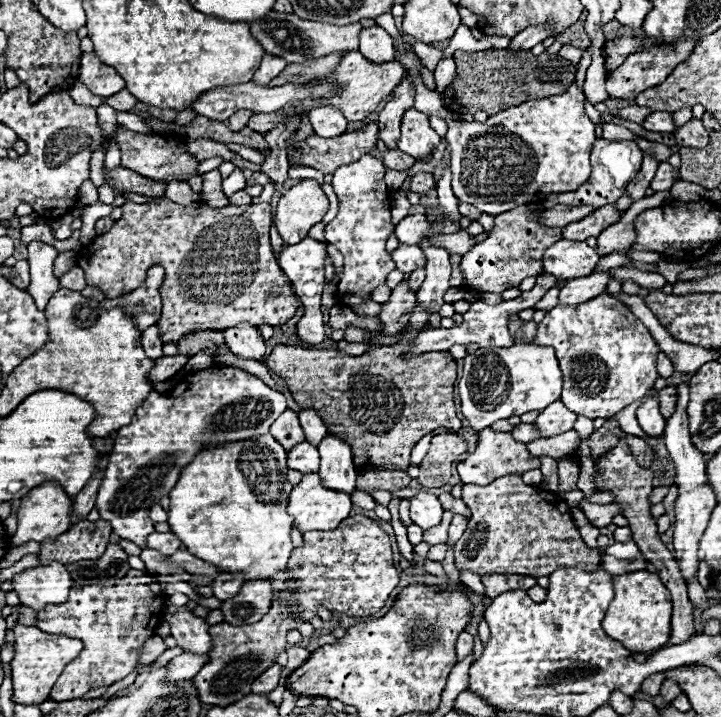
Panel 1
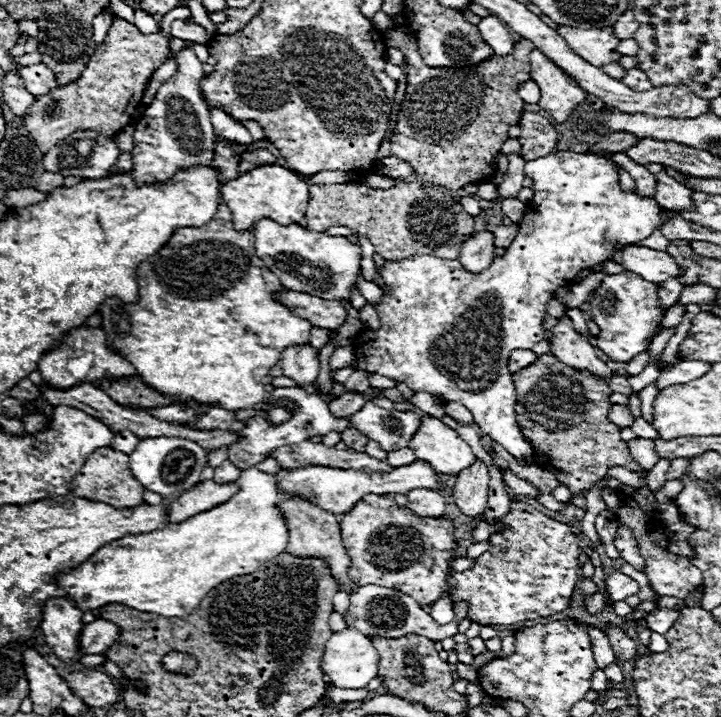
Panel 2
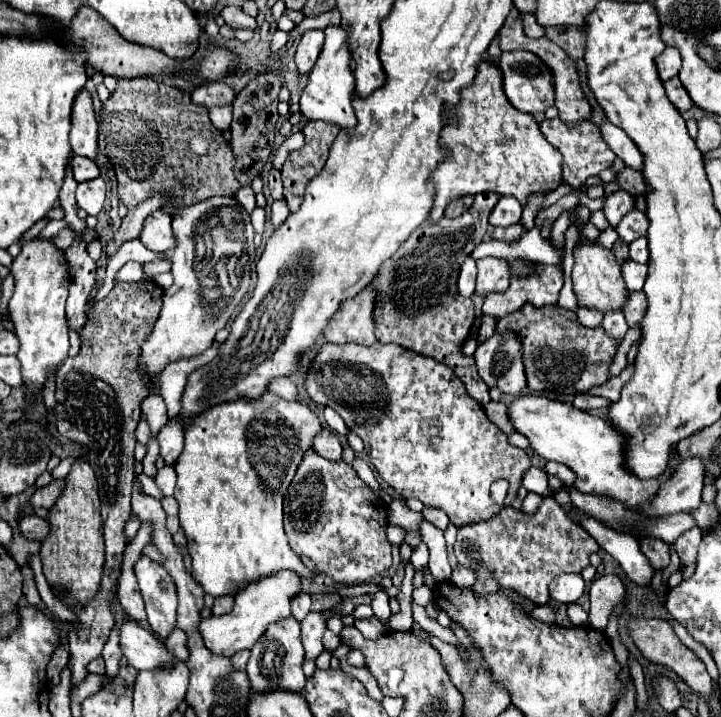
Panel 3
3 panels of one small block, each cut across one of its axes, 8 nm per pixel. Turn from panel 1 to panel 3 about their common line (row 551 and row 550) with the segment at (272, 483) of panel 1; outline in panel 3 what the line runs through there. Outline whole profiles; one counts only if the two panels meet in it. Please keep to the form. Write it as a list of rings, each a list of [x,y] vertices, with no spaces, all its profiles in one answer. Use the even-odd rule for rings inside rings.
[[[268,392],[262,400],[240,398],[214,406],[196,416],[184,428],[186,444],[178,462],[174,464],[178,474],[174,498],[178,500],[178,516],[188,540],[192,576],[206,594],[214,598],[234,594],[274,574],[278,568],[290,568],[312,578],[312,572],[308,572],[308,568],[288,546],[282,502],[304,452],[312,446],[312,440],[320,432],[322,424],[306,404],[284,400],[272,392]]]

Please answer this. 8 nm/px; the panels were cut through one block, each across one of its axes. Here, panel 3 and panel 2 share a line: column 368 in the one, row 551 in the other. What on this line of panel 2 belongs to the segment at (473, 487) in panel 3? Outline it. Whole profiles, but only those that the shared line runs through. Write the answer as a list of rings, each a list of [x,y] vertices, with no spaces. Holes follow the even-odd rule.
[[[368,494],[340,518],[342,544],[350,558],[348,576],[356,586],[378,584],[396,588],[418,600],[422,606],[432,606],[442,594],[450,598],[448,576],[454,572],[448,564],[456,554],[454,524],[448,518],[424,518],[398,506],[394,500]]]

